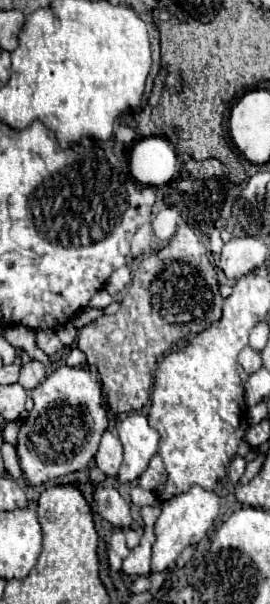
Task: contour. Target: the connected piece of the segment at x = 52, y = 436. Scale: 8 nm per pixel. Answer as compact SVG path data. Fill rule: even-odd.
M68 365L56 367L32 391L32 399L34 399L34 407L32 407L30 415L26 417L26 421L22 423L20 433L18 433L18 441L16 441L20 469L26 477L26 481L44 485L44 483L54 481L62 475L68 475L68 473L74 473L74 471L88 467L88 463L94 459L94 455L98 451L102 433L108 429L108 411L104 407L102 391L100 391L100 383L98 383L96 375L86 367L68 367Z

